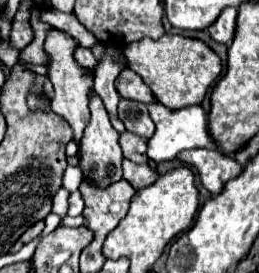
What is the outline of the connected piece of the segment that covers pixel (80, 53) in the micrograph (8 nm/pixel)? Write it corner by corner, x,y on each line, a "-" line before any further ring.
81,46
76,48
74,57
80,66
87,69
94,69
98,63
91,50

